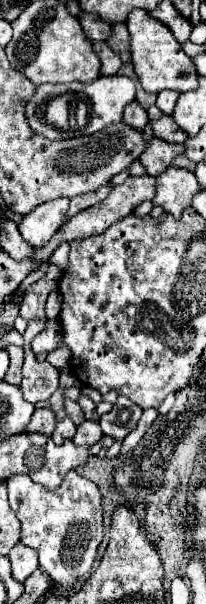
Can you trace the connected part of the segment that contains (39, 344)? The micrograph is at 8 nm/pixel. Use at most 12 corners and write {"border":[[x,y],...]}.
{"border":[[47,320],[43,332],[33,338],[33,352],[47,354],[63,342],[59,324]]}

